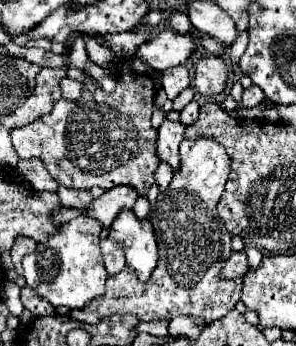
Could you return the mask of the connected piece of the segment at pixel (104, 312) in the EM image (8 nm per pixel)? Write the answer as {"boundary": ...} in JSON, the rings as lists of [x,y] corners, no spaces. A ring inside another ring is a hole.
{"boundary":[[[212,139],[182,141],[180,169],[174,173],[174,179],[168,185],[168,189],[160,191],[150,211],[150,223],[154,225],[158,253],[160,253],[160,261],[152,271],[152,277],[146,283],[138,283],[136,273],[124,267],[116,277],[108,277],[106,293],[102,297],[90,301],[82,309],[70,311],[70,317],[82,323],[96,323],[98,319],[118,315],[118,313],[132,313],[140,317],[140,321],[156,321],[156,319],[172,321],[178,315],[190,315],[190,317],[202,317],[206,323],[212,323],[224,317],[228,311],[232,311],[234,305],[240,301],[240,279],[226,281],[220,277],[220,271],[224,269],[226,261],[232,255],[232,249],[230,249],[232,235],[228,233],[228,229],[224,229],[224,223],[216,217],[216,205],[220,195],[224,193],[224,183],[228,179],[228,173],[230,173],[230,157],[226,155],[220,143]]]}

